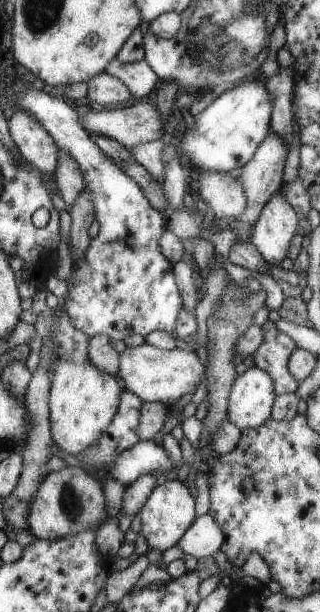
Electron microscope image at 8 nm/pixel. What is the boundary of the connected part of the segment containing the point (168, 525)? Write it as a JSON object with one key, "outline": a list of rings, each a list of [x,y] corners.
{"outline":[[[179,476],[175,479],[167,479],[153,487],[140,508],[139,533],[145,538],[149,550],[152,548],[163,552],[179,542],[184,532],[196,519],[193,512],[193,499],[195,498],[187,492],[183,483],[179,482]]]}

